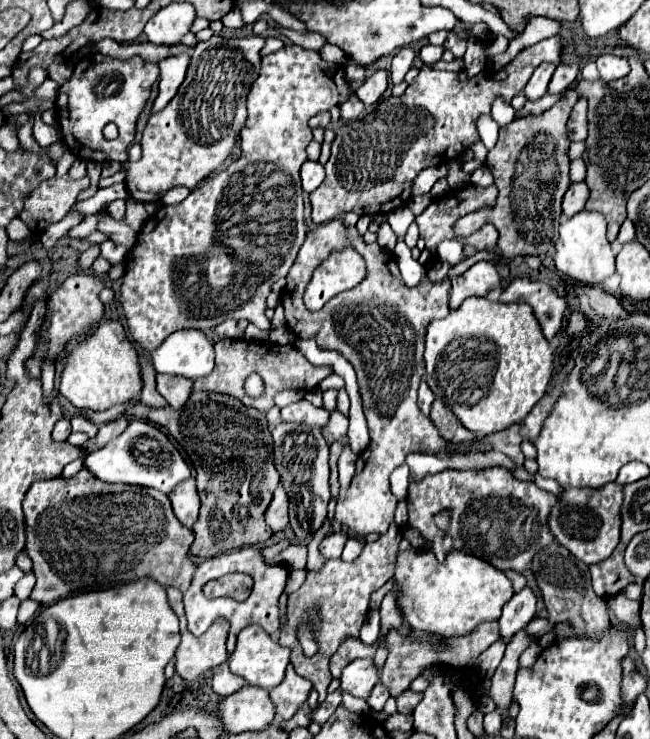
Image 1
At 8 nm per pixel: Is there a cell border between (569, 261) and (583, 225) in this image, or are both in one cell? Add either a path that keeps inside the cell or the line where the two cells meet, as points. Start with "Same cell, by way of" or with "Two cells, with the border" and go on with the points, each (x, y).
Same cell, by way of (581, 243)

